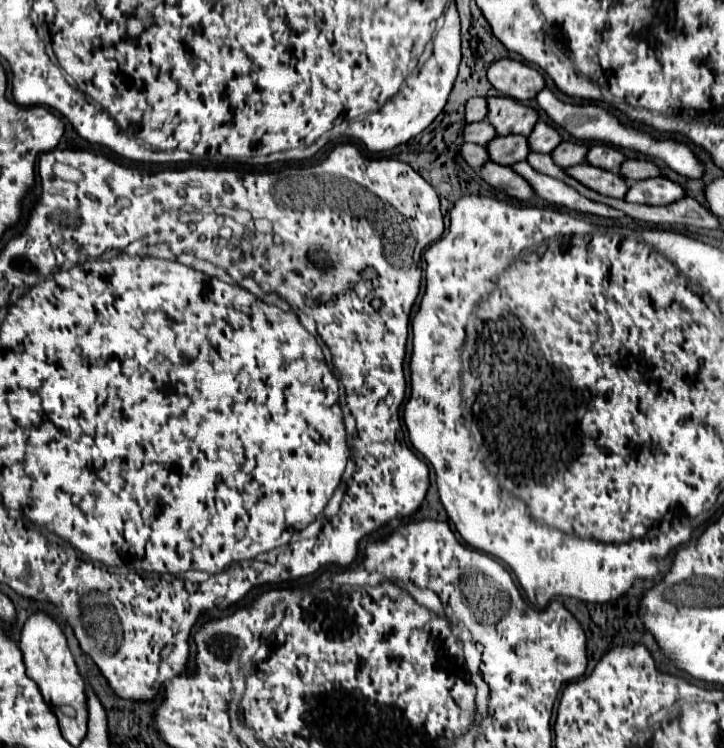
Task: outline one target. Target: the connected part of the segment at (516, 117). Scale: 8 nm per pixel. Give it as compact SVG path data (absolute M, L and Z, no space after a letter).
M488 97L486 121L496 129L498 135L526 135L538 121L538 113L508 97Z

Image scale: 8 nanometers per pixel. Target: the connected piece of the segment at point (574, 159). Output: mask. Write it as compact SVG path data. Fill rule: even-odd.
M564 141L560 143L550 155L558 167L572 167L578 163L584 163L584 153L588 151L586 145L576 141Z

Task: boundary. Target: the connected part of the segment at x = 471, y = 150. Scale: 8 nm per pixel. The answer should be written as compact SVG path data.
M462 143L460 155L462 155L462 159L464 159L470 167L474 167L474 169L480 169L480 165L484 165L484 163L488 161L486 149L480 147L480 145L472 145L472 143Z

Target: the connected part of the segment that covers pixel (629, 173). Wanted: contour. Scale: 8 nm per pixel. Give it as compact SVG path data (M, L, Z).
M628 159L620 165L618 169L620 177L624 177L628 183L632 181L640 181L640 179L648 179L648 177L656 177L660 175L660 169L650 163L650 161L638 161L638 159Z

